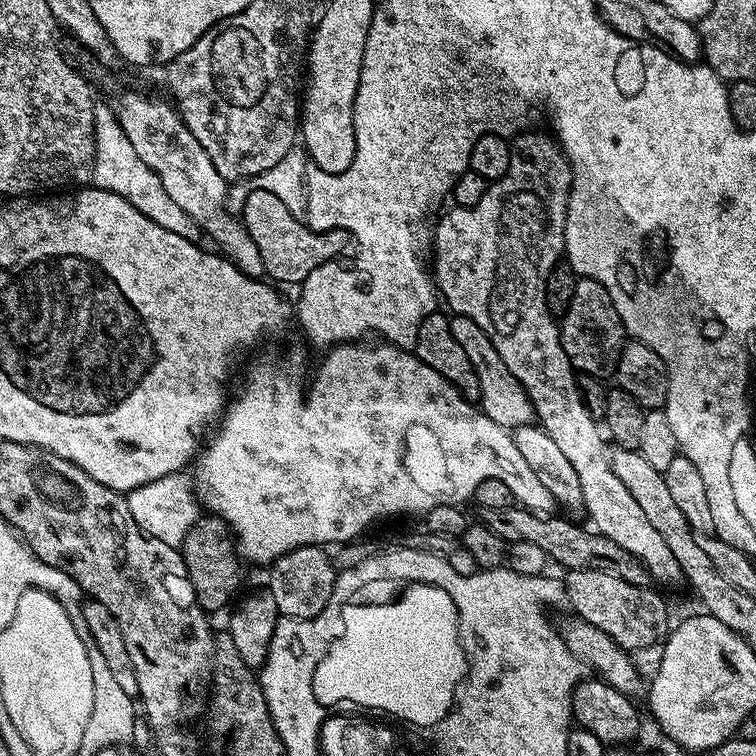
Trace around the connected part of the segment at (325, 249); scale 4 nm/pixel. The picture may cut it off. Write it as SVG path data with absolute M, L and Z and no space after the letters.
M253 188L240 209L240 220L244 228L258 246L258 254L263 273L275 283L302 284L318 266L327 261L339 259L342 252L352 244L352 233L344 227L334 230L316 232L296 217L276 194L264 189Z

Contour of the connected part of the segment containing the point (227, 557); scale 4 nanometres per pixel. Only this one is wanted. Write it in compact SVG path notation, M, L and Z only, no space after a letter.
M204 514L196 519L192 529L185 536L182 545L184 565L192 580L196 602L205 613L213 614L219 608L229 607L228 599L240 588L240 567L242 561L236 550L236 541L228 524L215 514Z

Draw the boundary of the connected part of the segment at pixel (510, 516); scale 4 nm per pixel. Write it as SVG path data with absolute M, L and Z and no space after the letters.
M482 506L478 510L478 518L496 537L514 544L528 543L564 566L567 571L598 569L612 571L623 581L630 582L631 585L647 587L651 583L652 577L643 562L636 556L630 555L610 538L592 530L583 532L578 525L562 518L539 516L527 508L511 507L498 509L492 506Z

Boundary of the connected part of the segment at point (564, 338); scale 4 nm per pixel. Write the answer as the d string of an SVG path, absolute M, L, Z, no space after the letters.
M587 278L577 279L573 297L568 302L558 324L562 350L577 373L603 377L603 372L611 373L620 359L620 352L626 343L626 333L622 318L614 308L614 302L602 286L602 282Z

